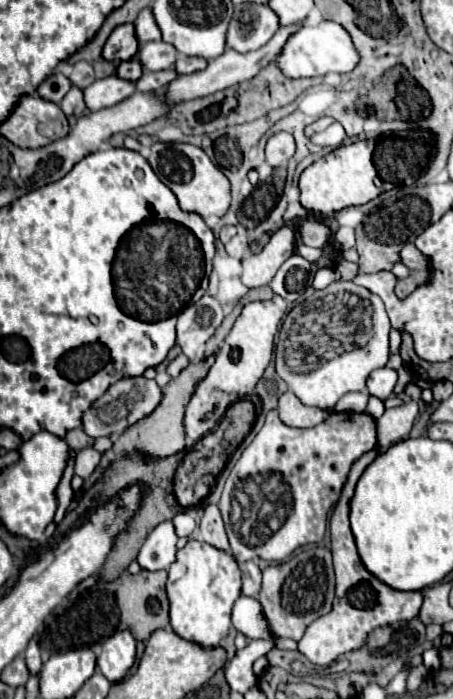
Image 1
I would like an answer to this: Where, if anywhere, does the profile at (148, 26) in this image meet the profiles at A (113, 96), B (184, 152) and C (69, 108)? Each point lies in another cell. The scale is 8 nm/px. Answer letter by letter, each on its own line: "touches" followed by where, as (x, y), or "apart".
A: apart
B: apart
C: apart

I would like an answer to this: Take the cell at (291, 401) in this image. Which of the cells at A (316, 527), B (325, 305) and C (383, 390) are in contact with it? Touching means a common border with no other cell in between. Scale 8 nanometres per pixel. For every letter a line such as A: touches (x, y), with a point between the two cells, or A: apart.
A: touches (299, 427)
B: touches (307, 405)
C: apart

